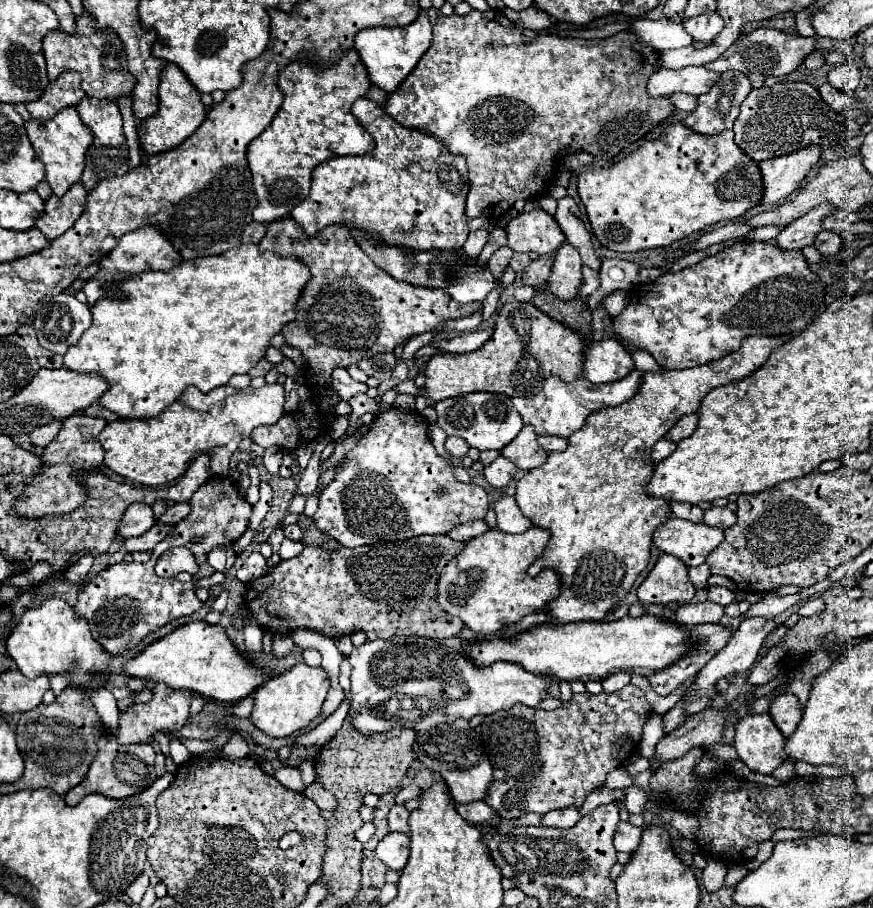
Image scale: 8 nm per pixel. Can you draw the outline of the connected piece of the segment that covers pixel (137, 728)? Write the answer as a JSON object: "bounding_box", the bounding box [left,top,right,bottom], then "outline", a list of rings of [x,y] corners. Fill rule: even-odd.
{"bounding_box":[116,683,192,745],"outline":[[[156,683],[156,687],[152,691],[154,691],[154,697],[152,697],[150,703],[146,703],[146,705],[136,703],[120,715],[120,725],[118,725],[118,731],[116,731],[116,739],[122,745],[148,743],[154,737],[154,733],[160,733],[160,731],[162,733],[176,733],[186,725],[192,693],[186,691],[186,689],[170,689],[164,683]]]}

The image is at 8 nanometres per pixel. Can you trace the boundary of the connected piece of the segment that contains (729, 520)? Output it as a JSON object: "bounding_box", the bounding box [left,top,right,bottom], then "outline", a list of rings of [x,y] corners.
{"bounding_box":[704,507,736,529],"outline":[[[710,507],[704,511],[704,523],[726,529],[736,523],[736,515],[728,507]]]}

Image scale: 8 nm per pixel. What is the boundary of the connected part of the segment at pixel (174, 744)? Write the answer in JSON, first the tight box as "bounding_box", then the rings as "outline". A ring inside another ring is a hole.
{"bounding_box":[170,739,190,765],"outline":[[[172,739],[170,741],[170,757],[176,765],[184,765],[184,761],[190,759],[190,751],[178,739]]]}

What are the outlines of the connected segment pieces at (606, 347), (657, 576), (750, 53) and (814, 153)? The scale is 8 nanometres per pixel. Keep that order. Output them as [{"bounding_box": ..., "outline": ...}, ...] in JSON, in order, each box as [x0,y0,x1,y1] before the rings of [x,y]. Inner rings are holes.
[{"bounding_box":[584,339,634,383],"outline":[[[616,339],[594,341],[586,351],[584,361],[584,377],[594,383],[614,383],[624,379],[634,371],[634,361],[630,353]]]},{"bounding_box":[638,553,696,605],"outline":[[[662,553],[648,573],[648,577],[638,587],[638,599],[646,605],[650,603],[690,603],[696,593],[696,587],[688,579],[688,567],[668,555]]]},{"bounding_box":[708,27,814,87],"outline":[[[760,27],[748,35],[738,37],[738,41],[728,49],[728,53],[724,53],[720,59],[716,59],[712,65],[708,65],[708,69],[718,71],[718,73],[724,73],[728,69],[740,71],[750,79],[752,87],[762,87],[766,77],[784,77],[784,75],[794,73],[812,51],[814,51],[812,37],[800,37],[800,35],[794,37],[794,35],[776,31],[776,29]]]},{"bounding_box":[760,145,822,207],"outline":[[[818,145],[800,149],[796,153],[774,157],[760,163],[762,183],[764,183],[764,195],[760,205],[772,207],[784,201],[788,195],[792,195],[800,183],[806,179],[810,169],[818,163],[822,149]]]}]

